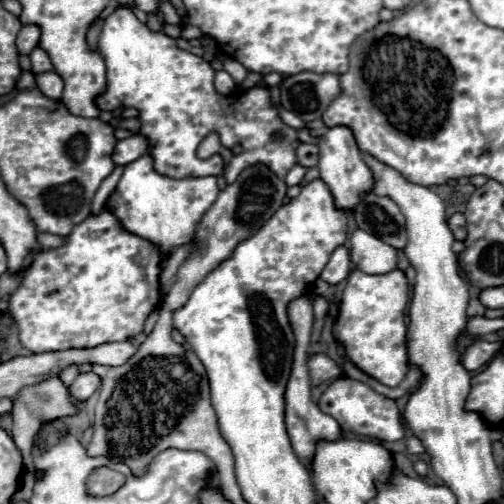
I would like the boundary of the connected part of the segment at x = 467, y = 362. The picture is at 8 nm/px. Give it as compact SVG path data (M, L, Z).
M478 339L478 341L474 341L474 343L466 349L462 363L464 363L464 367L466 367L468 371L476 371L476 369L484 367L484 365L498 353L500 347L502 347L500 343L488 343L488 341Z

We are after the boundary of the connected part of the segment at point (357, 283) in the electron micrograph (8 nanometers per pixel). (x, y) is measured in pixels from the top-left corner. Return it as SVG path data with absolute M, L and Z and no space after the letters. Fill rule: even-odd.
M354 269L348 275L332 335L346 351L346 357L368 377L386 387L396 387L408 371L404 307L408 305L408 283L400 269L386 275L366 275Z

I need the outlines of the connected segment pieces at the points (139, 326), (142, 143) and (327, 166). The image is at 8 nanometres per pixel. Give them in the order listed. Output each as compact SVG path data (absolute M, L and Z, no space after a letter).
M106 209L100 211L100 215L90 215L86 221L82 221L78 227L74 227L74 231L64 237L64 247L60 249L44 249L40 253L34 255L34 261L28 269L28 273L22 279L22 285L18 287L18 291L12 295L12 317L16 321L16 327L20 331L20 343L30 349L32 353L44 353L44 351L58 351L58 349L70 349L70 347L96 347L108 341L126 341L138 333L142 333L144 329L144 321L148 317L148 313L152 311L154 305L158 305L158 297L160 297L160 285L158 285L158 277L160 277L160 251L156 245L152 245L146 239L140 239L128 231L122 229L120 221Z
M132 135L132 137L126 137L116 143L114 153L112 153L112 161L116 165L128 165L128 163L136 161L138 157L142 157L146 151L148 151L146 139L142 135Z
M334 127L334 129L326 129L326 133L320 137L320 179L328 185L336 209L340 211L354 211L354 205L358 205L358 197L360 191L370 191L374 187L374 177L370 177L370 169L368 165L362 161L362 153L354 141L354 135L348 127Z

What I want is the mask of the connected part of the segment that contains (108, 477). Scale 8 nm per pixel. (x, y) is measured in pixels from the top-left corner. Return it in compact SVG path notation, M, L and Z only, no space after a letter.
M100 467L88 477L88 491L96 497L102 497L102 495L110 495L116 489L120 489L122 483L124 483L122 473L112 471L108 467Z

